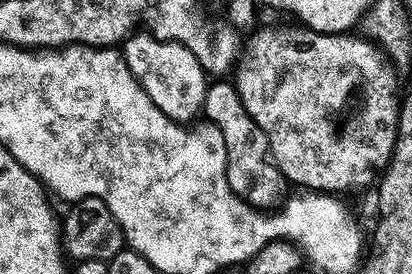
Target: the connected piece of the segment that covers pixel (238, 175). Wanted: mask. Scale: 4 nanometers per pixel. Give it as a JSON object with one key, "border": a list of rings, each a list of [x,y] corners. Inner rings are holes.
{"border":[[[216,79],[209,84],[202,113],[218,127],[218,131],[222,131],[222,139],[226,143],[226,179],[247,205],[253,205],[261,211],[275,210],[285,200],[289,192],[287,189],[290,189],[289,182],[285,181],[279,167],[271,159],[262,127],[258,127],[258,123],[250,119],[246,107],[242,107],[235,84],[231,80],[224,80],[228,79]]]}

